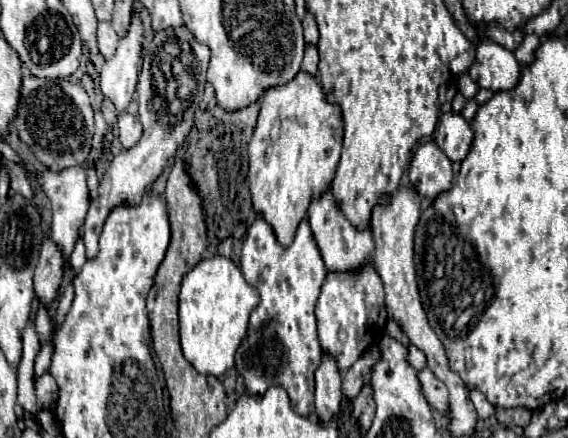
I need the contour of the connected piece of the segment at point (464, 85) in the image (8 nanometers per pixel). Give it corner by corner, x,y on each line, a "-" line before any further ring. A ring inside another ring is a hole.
464,72
464,74
458,76
458,90
470,100
470,98
476,96
476,92
478,92
478,84

